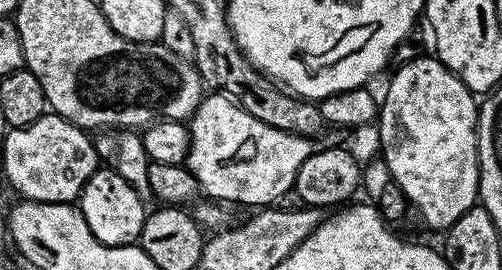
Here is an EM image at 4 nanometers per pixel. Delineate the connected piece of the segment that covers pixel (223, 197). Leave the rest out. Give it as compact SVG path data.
M211 93L204 96L201 105L193 113L189 121L190 139L189 151L185 164L195 175L201 190L212 200L226 203L241 203L255 205L254 207L267 207L274 204L288 190L296 186L299 167L315 152L314 142L297 133L281 131L262 123L253 115L248 115L240 105L228 94Z

